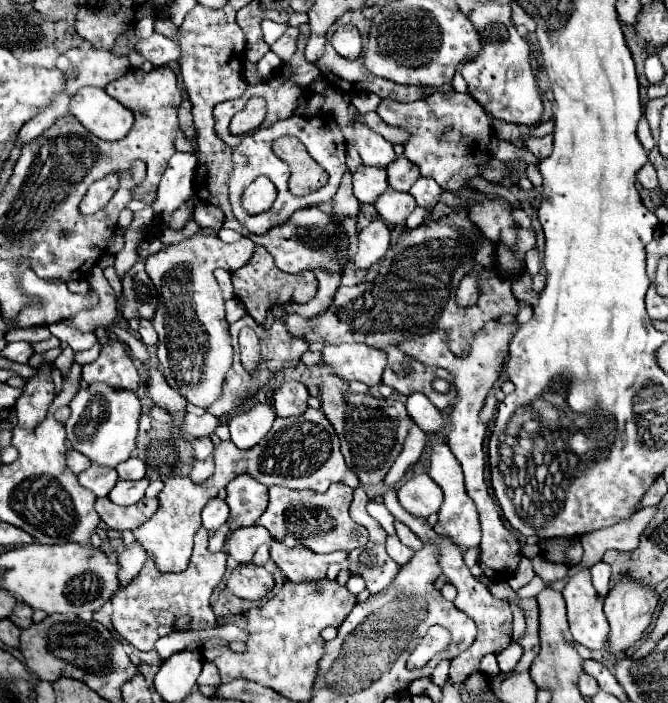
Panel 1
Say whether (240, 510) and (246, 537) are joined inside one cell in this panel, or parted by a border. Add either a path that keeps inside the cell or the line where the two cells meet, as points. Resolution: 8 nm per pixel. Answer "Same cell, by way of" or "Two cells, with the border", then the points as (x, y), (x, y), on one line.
Two cells, with the border (226, 539), (230, 539), (230, 535), (234, 531), (238, 531), (239, 528), (251, 527), (255, 525)

